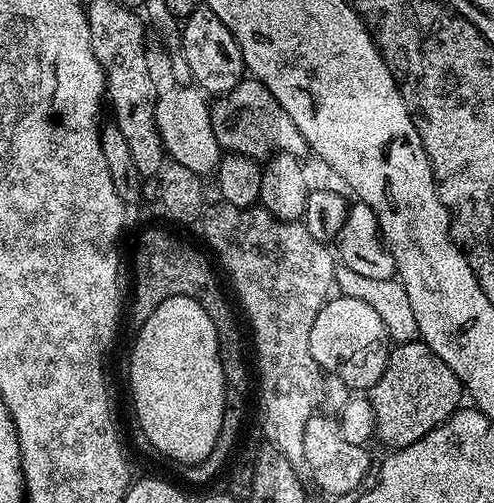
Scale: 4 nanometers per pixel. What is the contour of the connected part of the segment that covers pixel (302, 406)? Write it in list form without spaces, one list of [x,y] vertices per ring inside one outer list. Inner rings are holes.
[[[209,204],[203,210],[204,237],[216,252],[215,260],[224,264],[252,328],[256,365],[260,368],[260,417],[264,420],[264,437],[268,440],[265,442],[282,451],[282,455],[286,455],[292,466],[300,471],[305,468],[303,436],[306,435],[307,421],[317,416],[321,408],[326,380],[318,378],[314,372],[316,363],[310,353],[310,329],[319,309],[333,292],[338,261],[333,250],[325,242],[314,239],[300,221],[280,221],[262,207],[239,209],[234,205],[215,204]]]

